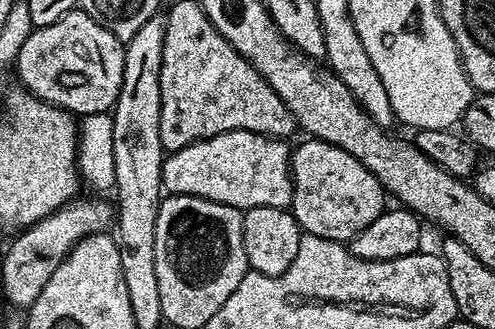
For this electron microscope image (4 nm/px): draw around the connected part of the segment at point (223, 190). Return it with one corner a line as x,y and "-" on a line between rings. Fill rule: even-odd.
228,131
210,139
199,139
178,151
165,156
161,170
161,185
169,195
194,195
238,209
251,207
288,208
293,202
293,173
291,147
284,139
272,139
254,131

